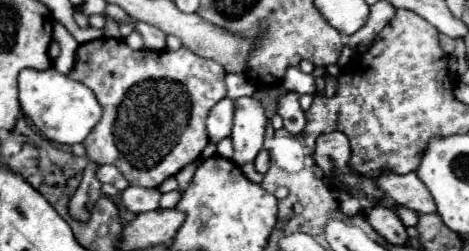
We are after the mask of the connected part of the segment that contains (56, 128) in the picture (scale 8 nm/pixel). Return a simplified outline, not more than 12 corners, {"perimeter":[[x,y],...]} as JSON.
{"perimeter":[[22,70],[22,112],[52,142],[78,144],[102,116],[84,84]]}

